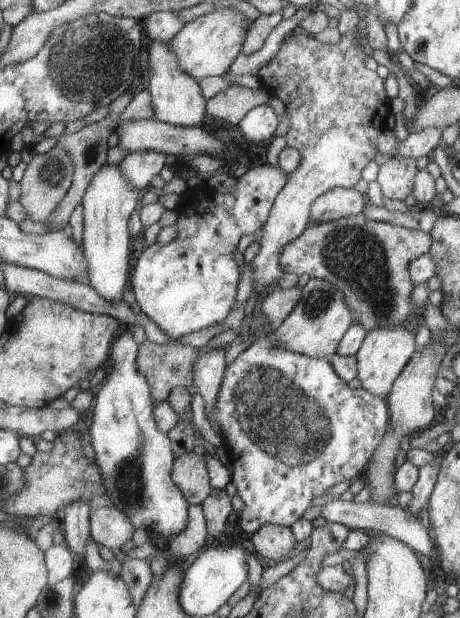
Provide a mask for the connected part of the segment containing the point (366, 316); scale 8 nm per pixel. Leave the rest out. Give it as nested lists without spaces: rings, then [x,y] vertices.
[[[364,213],[358,216],[349,216],[322,224],[311,224],[306,232],[290,246],[281,256],[281,265],[285,273],[293,273],[296,276],[306,274],[310,279],[317,278],[332,283],[345,296],[346,304],[353,312],[355,322],[363,326],[367,332],[374,332],[378,328],[404,327],[414,334],[420,327],[420,321],[425,321],[428,302],[423,307],[414,307],[412,303],[412,291],[415,284],[410,279],[408,267],[412,258],[424,254],[433,247],[431,233],[407,229],[390,225],[380,221],[368,219]]]

